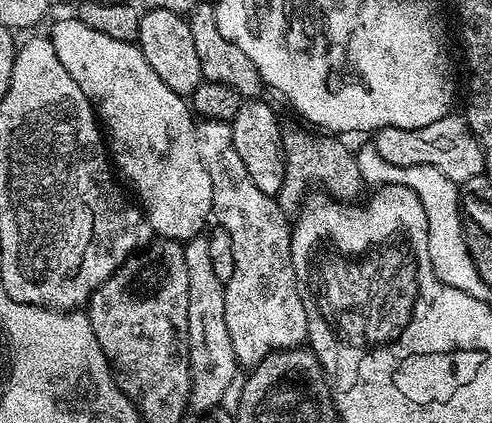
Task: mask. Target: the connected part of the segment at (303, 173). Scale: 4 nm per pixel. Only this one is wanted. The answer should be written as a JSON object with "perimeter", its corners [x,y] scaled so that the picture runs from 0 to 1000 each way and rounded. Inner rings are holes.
{"perimeter":[[[581,298],[571,314],[571,340],[579,355],[579,416],[575,418],[575,437],[567,447],[567,456],[559,463],[563,482],[571,487],[571,499],[581,513],[602,511],[612,496],[612,487],[620,480],[626,454],[634,442],[654,442],[654,454],[667,456],[675,468],[687,475],[717,475],[726,459],[738,444],[738,426],[730,409],[730,390],[726,388],[724,364],[701,338],[691,338],[691,326],[679,324],[669,314],[646,314],[642,307],[624,305],[618,310],[612,300]]]}

